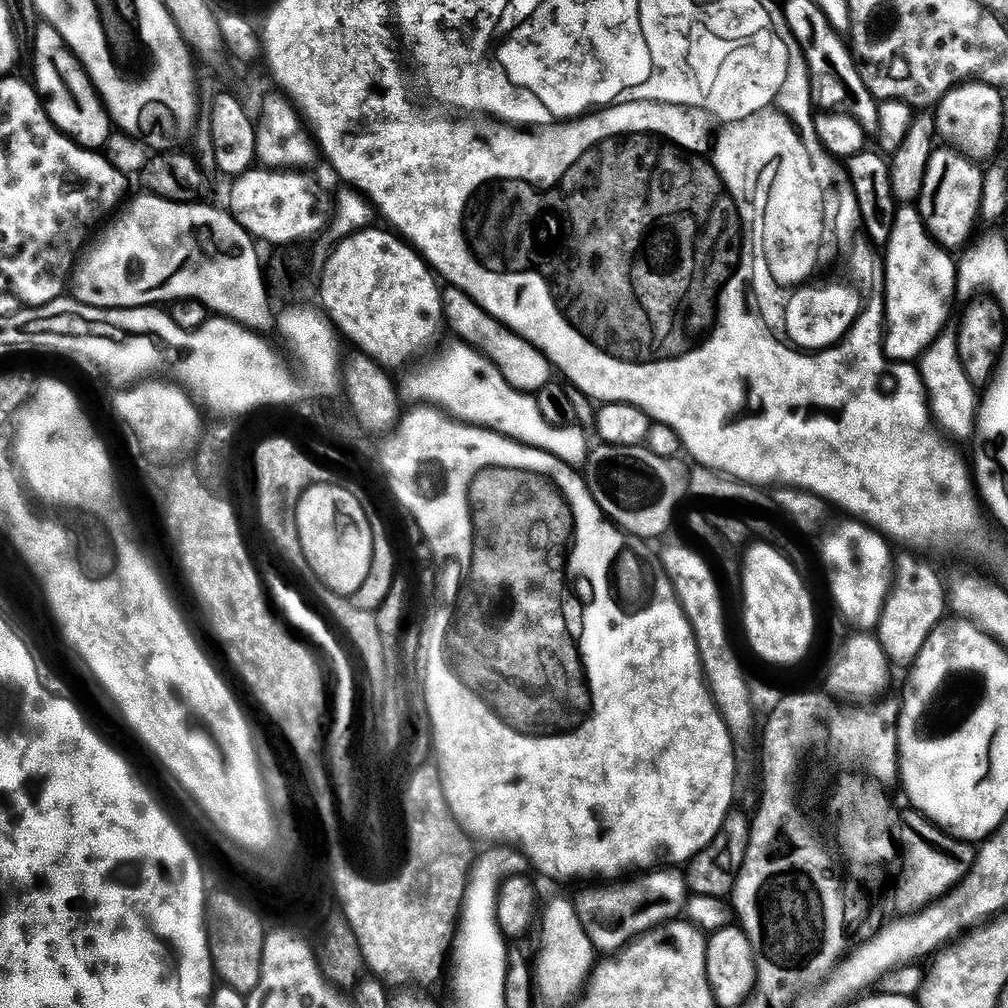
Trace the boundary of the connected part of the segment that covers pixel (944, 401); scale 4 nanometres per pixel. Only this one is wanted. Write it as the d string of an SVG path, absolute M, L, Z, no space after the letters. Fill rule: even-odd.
M941 334L935 343L928 348L927 352L918 361L920 377L924 379L924 390L930 401L930 412L941 429L946 428L953 437L973 435L976 426L976 414L978 411L978 389L966 378L966 370L962 370L962 361L958 354L955 335Z

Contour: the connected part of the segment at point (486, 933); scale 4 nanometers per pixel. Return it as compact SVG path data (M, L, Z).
M492 846L485 856L475 858L468 873L454 939L451 942L450 976L508 976L509 941L498 922L498 894L504 881L529 871L528 857L511 846Z

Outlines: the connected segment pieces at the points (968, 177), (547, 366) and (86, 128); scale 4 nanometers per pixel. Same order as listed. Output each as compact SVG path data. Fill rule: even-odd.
M933 151L918 207L929 234L946 251L956 254L973 243L976 223L981 223L980 207L985 173L976 169L979 167L959 151L944 151L948 152Z
M445 287L443 294L444 318L447 327L452 327L452 332L456 335L453 337L482 353L500 371L502 378L510 382L512 388L516 388L519 392L536 394L553 383L552 363L539 348L535 348L530 341L522 338L520 333L507 328L501 320L490 315L478 301L461 288Z
M44 22L41 23L40 29L37 27L36 32L36 80L34 79L34 87L40 93L40 99L48 117L54 122L54 126L59 132L70 137L75 144L80 144L83 148L93 150L103 149L114 133L114 125L112 117L104 109L102 98L98 94L98 90L94 86L92 79L86 74L84 67L80 65L80 60L69 48L68 43L62 38L60 30L54 25Z

